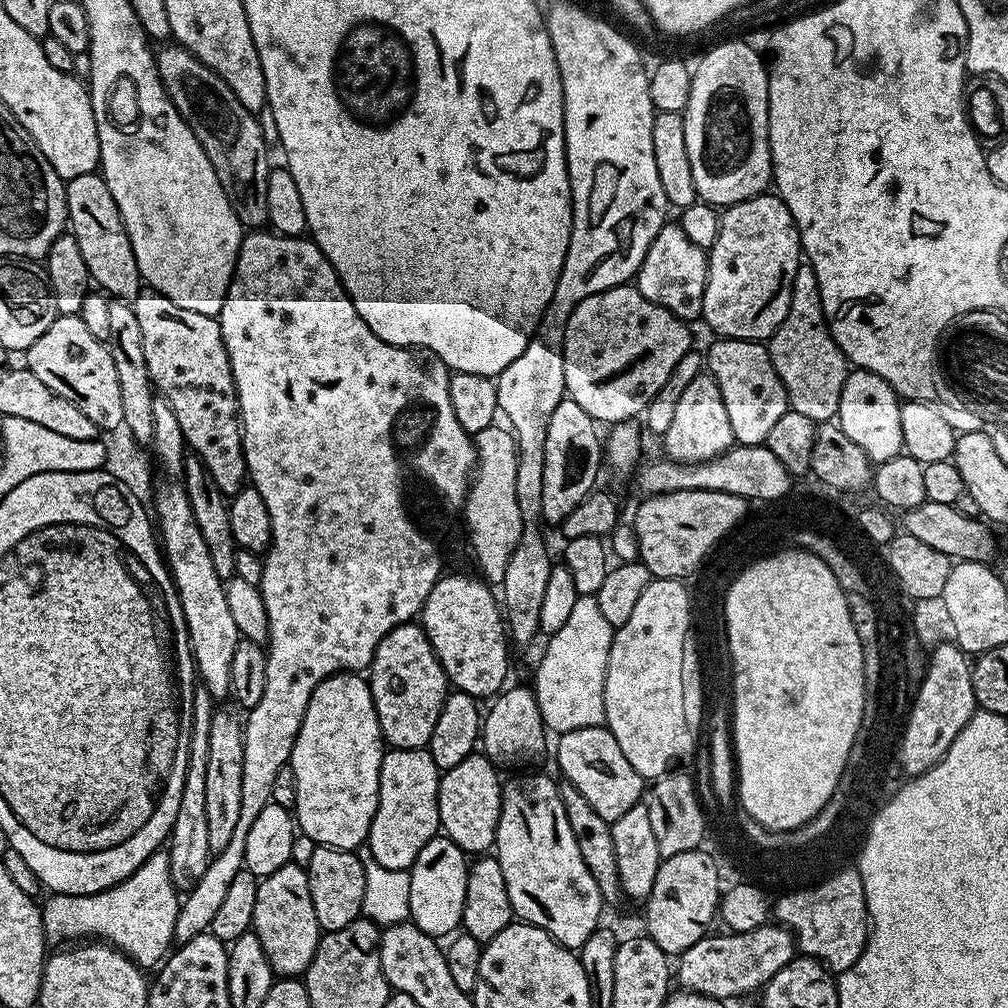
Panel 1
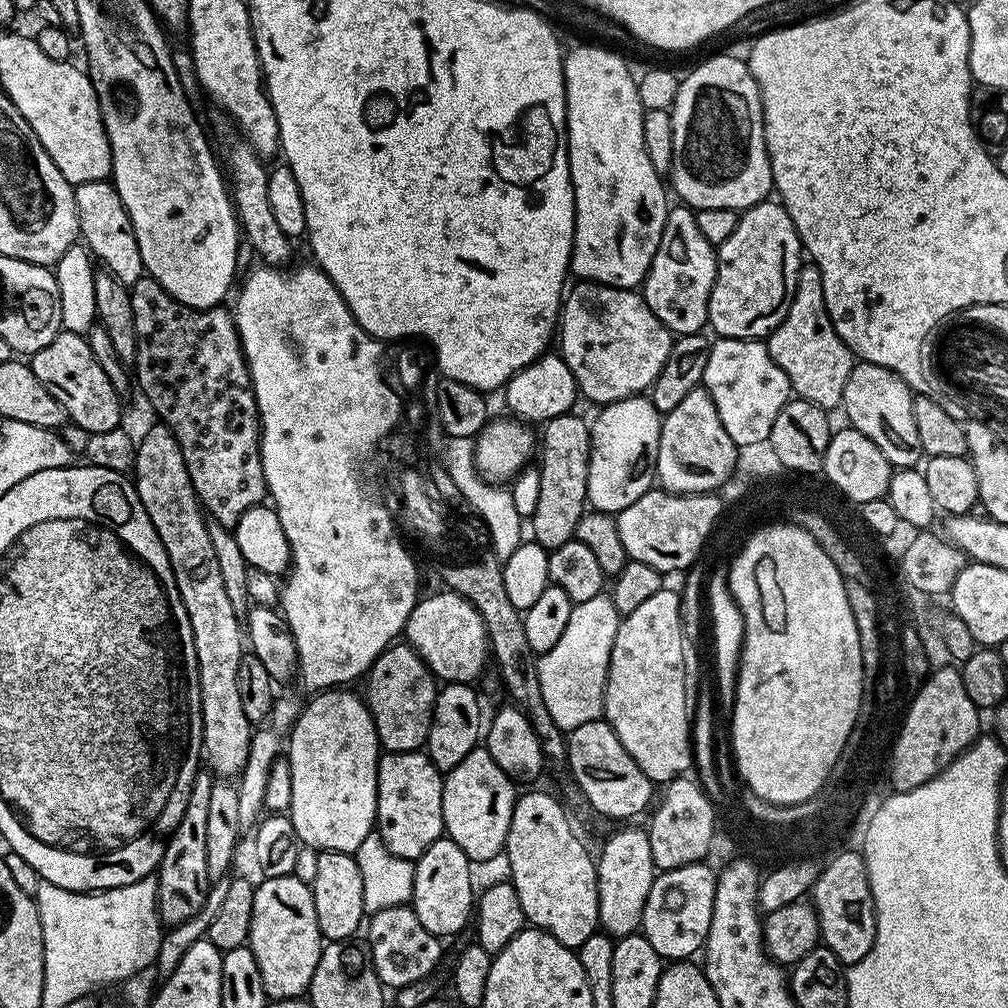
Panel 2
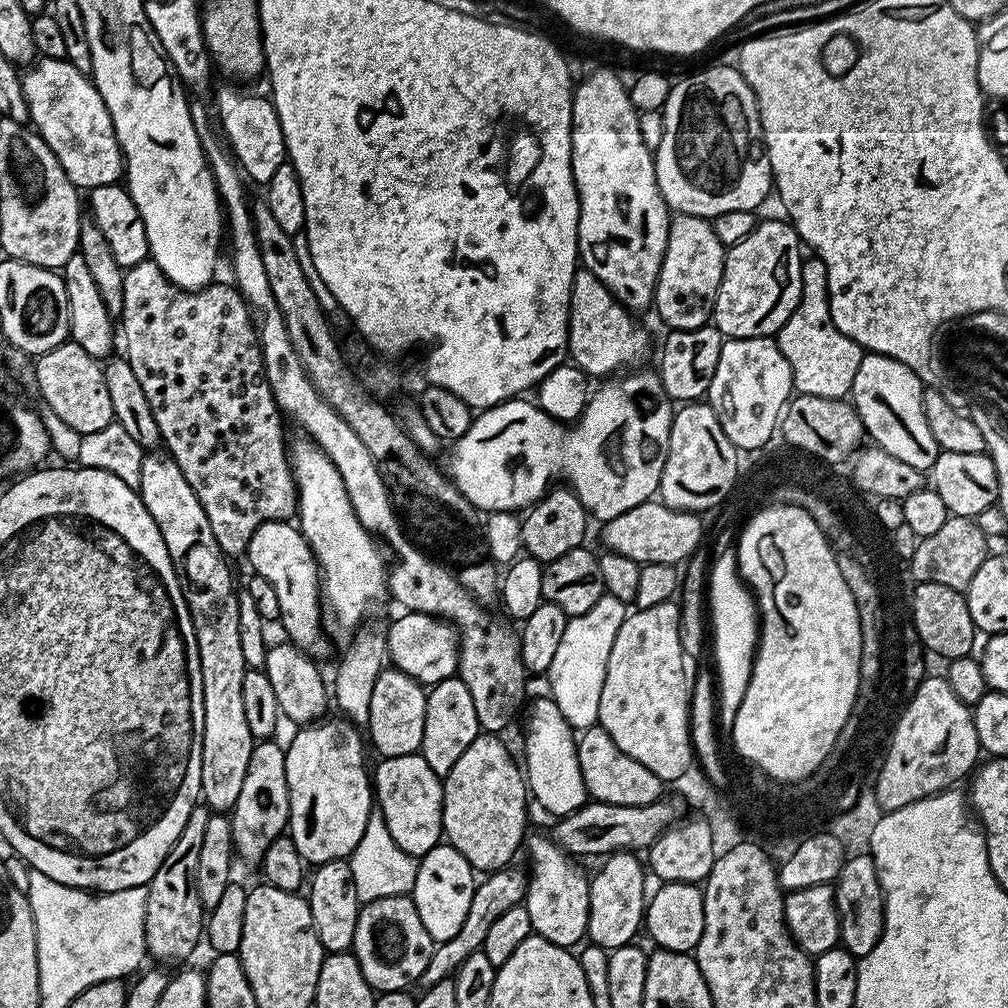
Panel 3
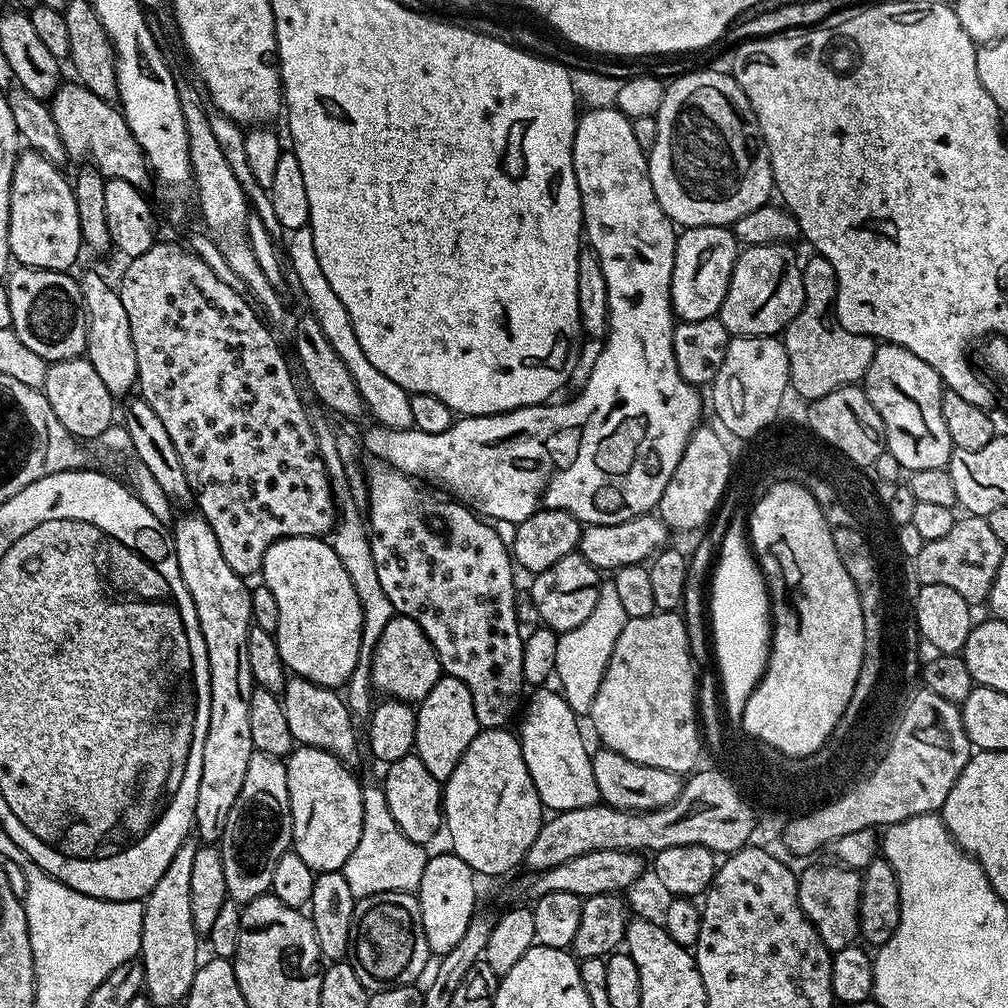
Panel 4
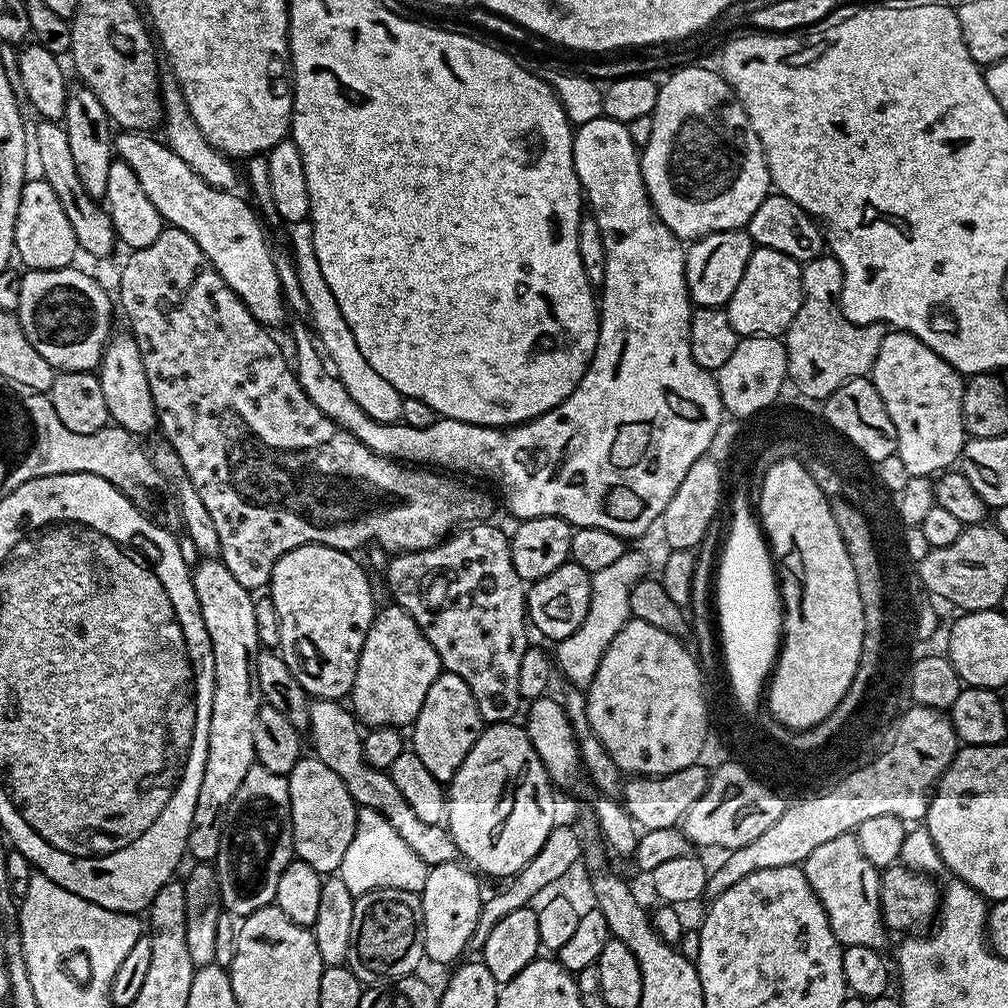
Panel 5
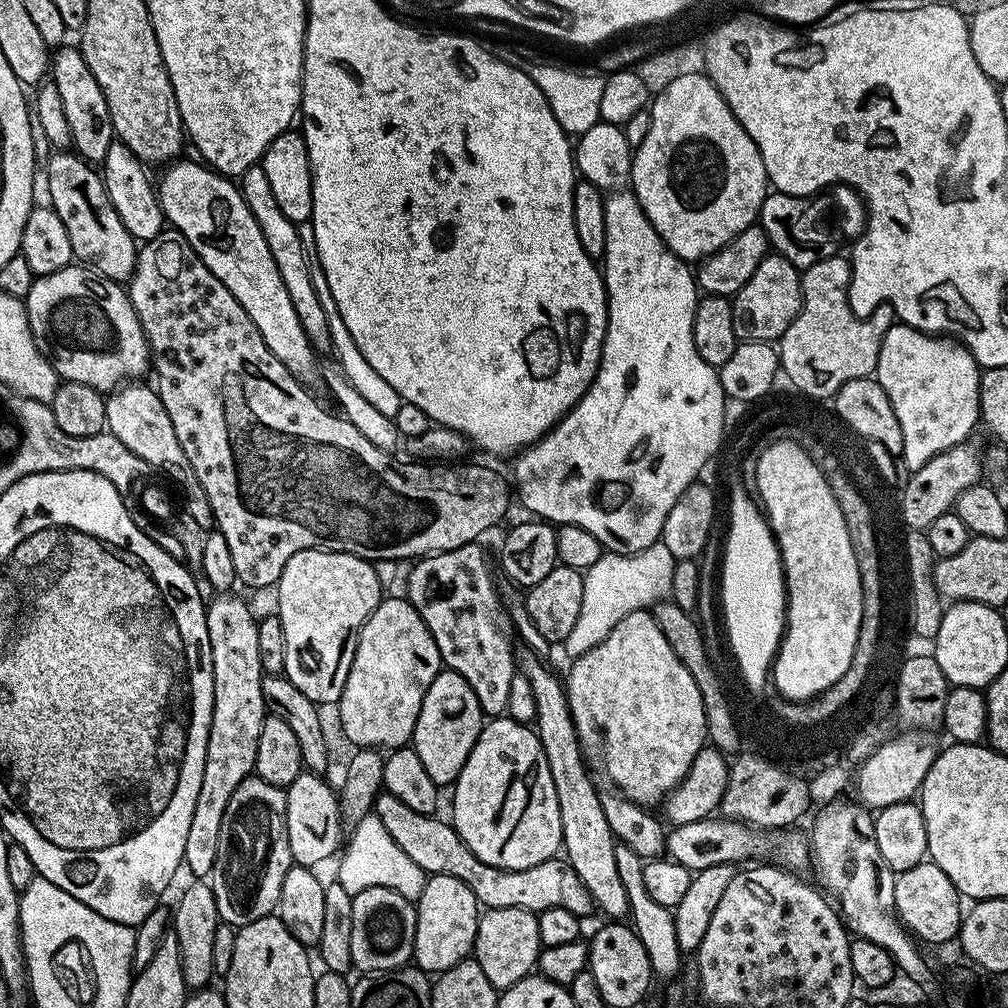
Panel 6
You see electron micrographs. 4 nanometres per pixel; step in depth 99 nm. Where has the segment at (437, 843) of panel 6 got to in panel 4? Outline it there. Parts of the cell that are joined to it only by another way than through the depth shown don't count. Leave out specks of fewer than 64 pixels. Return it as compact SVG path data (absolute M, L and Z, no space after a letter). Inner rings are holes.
M292 674L284 681L280 705L286 710L286 723L297 745L317 748L334 754L340 760L352 762L356 756L356 728L354 717L345 697L335 688L323 688L306 678Z

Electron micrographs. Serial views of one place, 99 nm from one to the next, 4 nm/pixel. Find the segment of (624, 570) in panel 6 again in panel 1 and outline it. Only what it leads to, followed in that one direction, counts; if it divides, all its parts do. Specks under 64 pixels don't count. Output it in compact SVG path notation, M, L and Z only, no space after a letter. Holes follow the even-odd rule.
M577 596L571 614L562 625L562 630L547 637L548 645L545 646L544 653L540 656L540 665L536 668L534 691L541 710L541 721L549 733L559 734L604 724L604 687L613 635L614 630L610 622L606 622L602 610L598 610L595 596Z

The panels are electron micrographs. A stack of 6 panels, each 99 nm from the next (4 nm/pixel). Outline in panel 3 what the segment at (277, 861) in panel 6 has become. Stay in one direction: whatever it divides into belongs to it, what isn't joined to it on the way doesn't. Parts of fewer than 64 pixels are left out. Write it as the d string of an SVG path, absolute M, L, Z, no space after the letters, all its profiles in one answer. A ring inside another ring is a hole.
M275 739L262 740L252 745L250 766L246 766L246 782L242 782L242 790L238 793L238 802L230 813L232 822L232 846L237 857L240 856L248 864L259 865L264 855L270 850L270 842L274 842L287 829L290 798L286 786L285 749L276 745Z

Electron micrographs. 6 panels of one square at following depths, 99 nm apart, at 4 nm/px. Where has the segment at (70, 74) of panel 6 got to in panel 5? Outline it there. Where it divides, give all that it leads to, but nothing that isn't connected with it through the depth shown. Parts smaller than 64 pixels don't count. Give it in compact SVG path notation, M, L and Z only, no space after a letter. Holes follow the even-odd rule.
M76 86L69 91L64 119L62 121L66 130L66 138L70 142L70 154L74 157L74 170L78 174L78 182L86 186L86 194L90 194L95 200L103 201L106 194L106 178L110 175L110 166L114 159L114 125L109 120L102 102L94 98L89 88Z

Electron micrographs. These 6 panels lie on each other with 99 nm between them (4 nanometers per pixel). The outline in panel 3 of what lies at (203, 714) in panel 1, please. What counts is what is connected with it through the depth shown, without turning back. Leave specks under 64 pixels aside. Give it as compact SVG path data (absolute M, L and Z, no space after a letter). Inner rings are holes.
M197 806L192 811L182 834L178 838L178 842L174 842L170 854L166 854L162 866L158 866L158 874L154 874L154 878L146 886L148 890L148 897L146 898L146 946L148 947L148 956L151 959L156 959L153 961L164 966L176 964L179 960L186 959L195 950L196 943L199 940L201 943L206 932L206 909L204 903L198 898L196 875L198 874L198 854L202 854L202 838L206 834L206 822L209 815L209 809L204 806Z

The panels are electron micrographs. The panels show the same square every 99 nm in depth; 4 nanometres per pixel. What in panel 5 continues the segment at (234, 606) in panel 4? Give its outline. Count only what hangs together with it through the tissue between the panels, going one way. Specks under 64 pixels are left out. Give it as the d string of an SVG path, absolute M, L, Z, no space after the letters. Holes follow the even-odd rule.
M204 558L199 561L200 565L195 565L192 574L192 585L196 591L196 597L200 603L200 613L204 619L206 630L210 634L210 642L214 650L214 702L212 703L212 713L210 714L210 730L208 731L208 753L206 754L206 766L202 774L202 786L198 786L198 802L194 802L194 818L190 822L190 830L188 831L188 847L187 855L196 862L212 862L215 861L218 854L218 846L222 842L222 830L224 829L224 819L228 813L230 802L234 798L234 794L238 794L238 786L242 786L242 778L246 778L246 774L252 769L256 763L256 755L254 754L254 722L256 715L262 703L262 697L258 690L258 682L256 681L256 655L262 651L262 645L258 638L258 622L254 622L254 610L256 609L256 600L253 593L249 589L242 586L242 582L234 579L234 574L230 574L230 570L226 570L223 560L219 558Z

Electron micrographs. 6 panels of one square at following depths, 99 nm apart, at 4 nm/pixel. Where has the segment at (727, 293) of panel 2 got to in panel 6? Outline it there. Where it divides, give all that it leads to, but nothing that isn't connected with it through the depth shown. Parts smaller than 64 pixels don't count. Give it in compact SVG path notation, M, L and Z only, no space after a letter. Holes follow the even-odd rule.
M769 254L754 270L750 282L738 290L732 300L734 330L737 341L766 340L779 341L785 330L792 327L794 318L800 312L801 273L784 256Z

